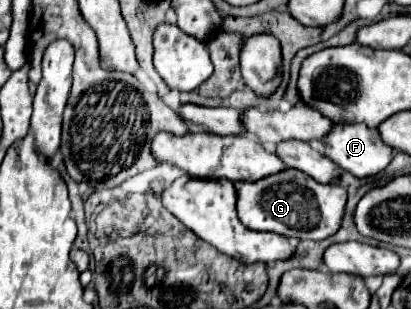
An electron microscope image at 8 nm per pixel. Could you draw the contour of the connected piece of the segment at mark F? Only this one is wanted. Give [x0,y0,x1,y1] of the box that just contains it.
[321,124,393,178]

